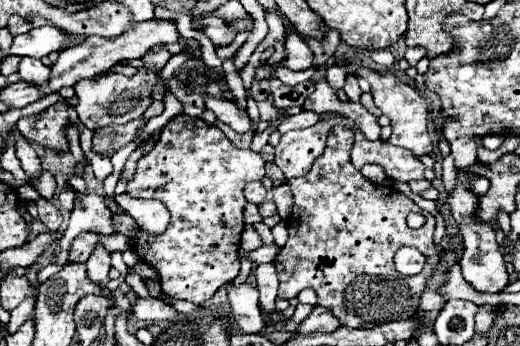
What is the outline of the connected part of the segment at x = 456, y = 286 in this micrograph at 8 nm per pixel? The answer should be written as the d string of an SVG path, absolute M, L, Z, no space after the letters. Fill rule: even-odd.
M454 265L448 273L448 285L442 287L442 293L448 297L448 299L466 299L466 301L472 301L476 305L484 305L484 303L490 303L492 305L492 295L478 295L462 277L462 271L458 265Z

